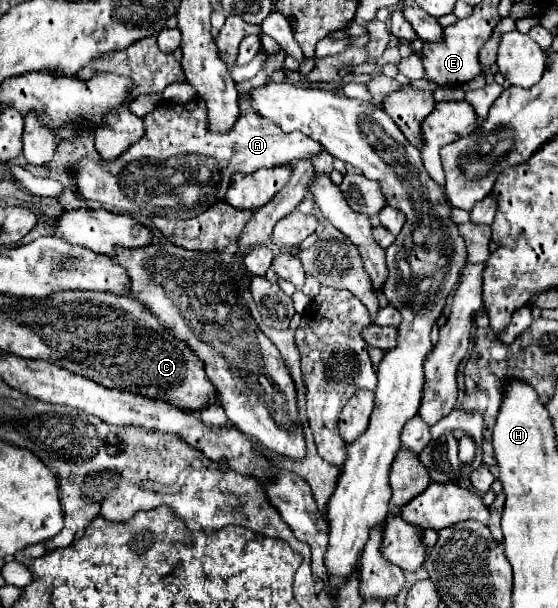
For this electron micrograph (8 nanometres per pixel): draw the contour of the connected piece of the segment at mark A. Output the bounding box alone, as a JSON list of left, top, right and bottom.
[73,48,321,220]

